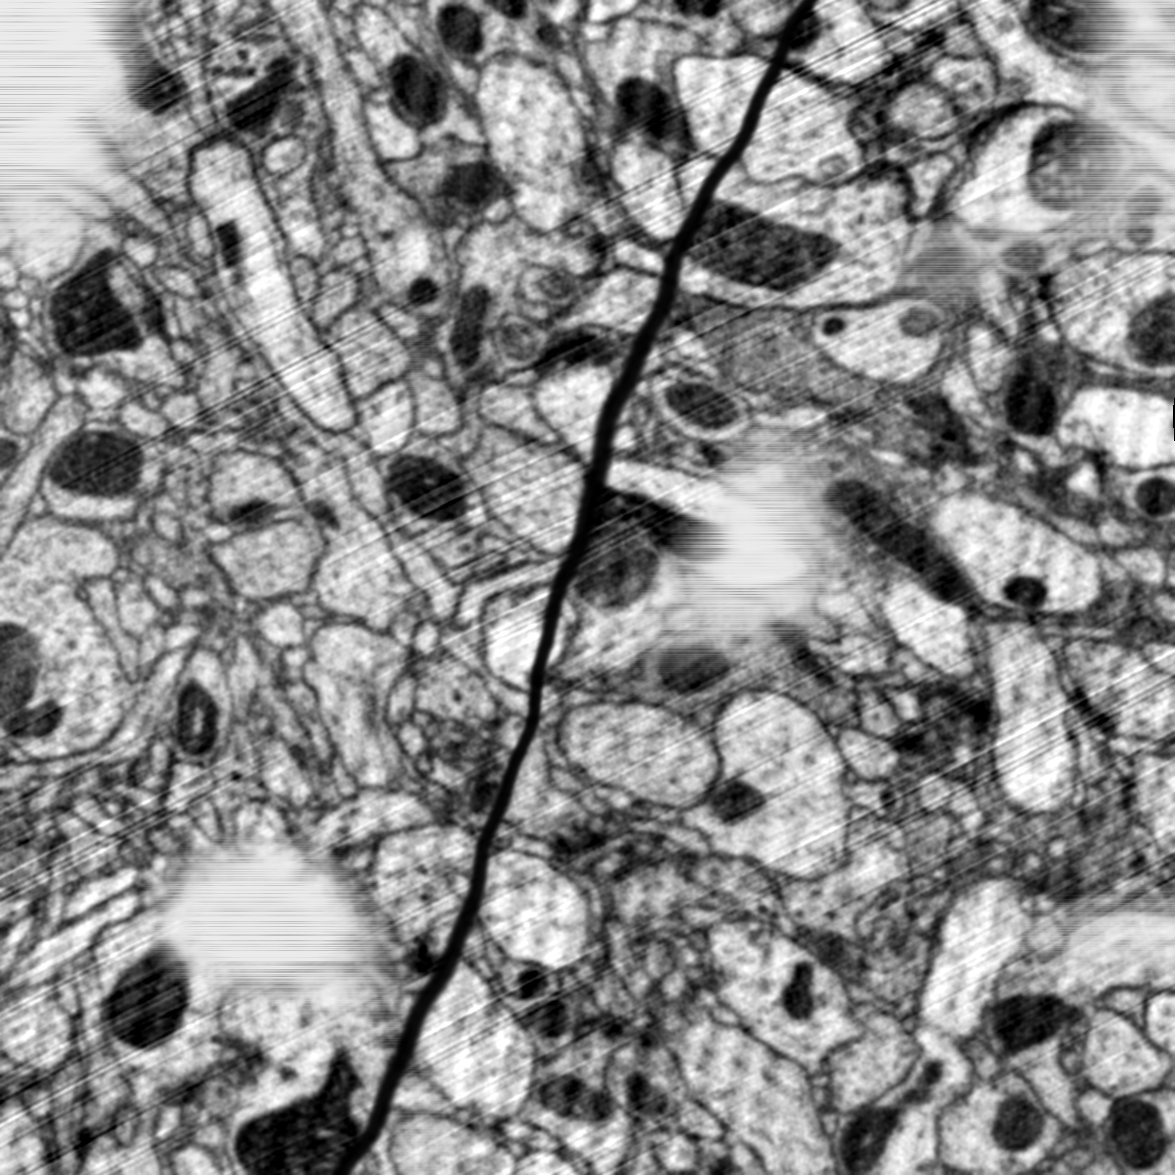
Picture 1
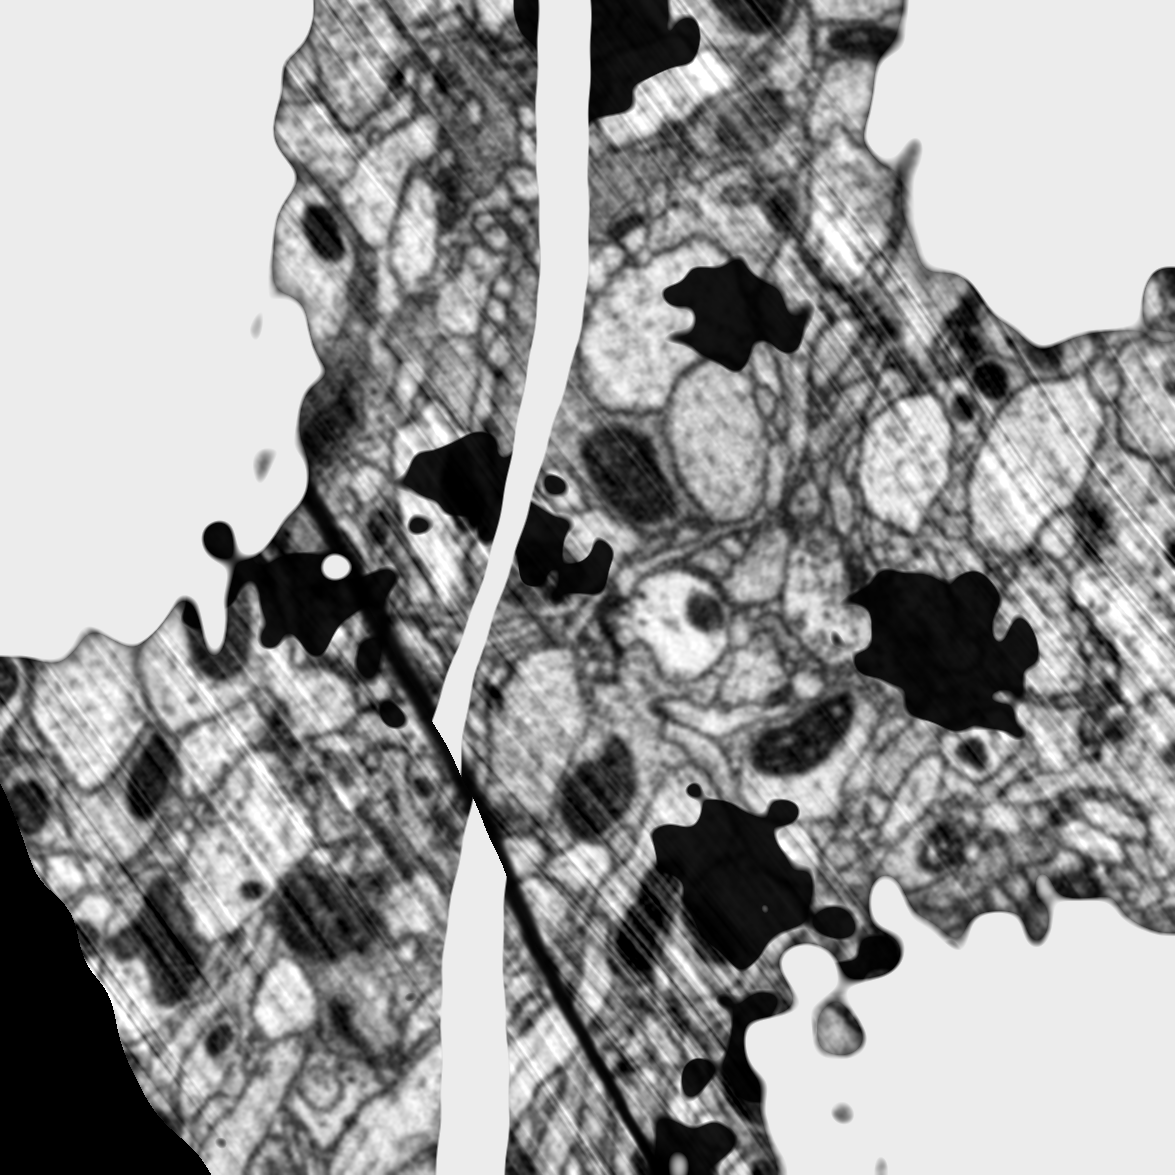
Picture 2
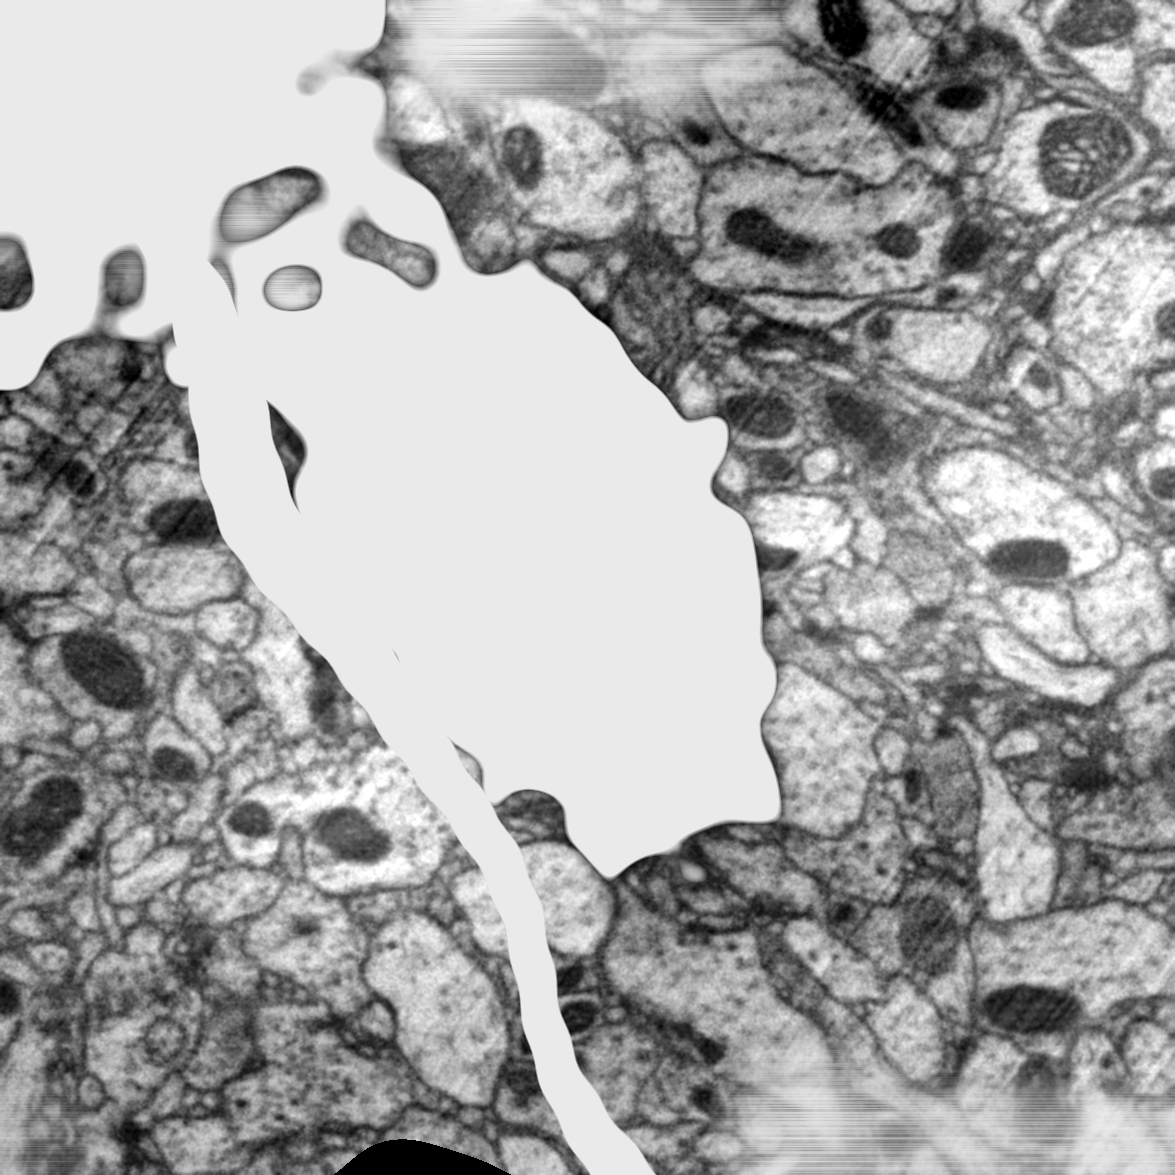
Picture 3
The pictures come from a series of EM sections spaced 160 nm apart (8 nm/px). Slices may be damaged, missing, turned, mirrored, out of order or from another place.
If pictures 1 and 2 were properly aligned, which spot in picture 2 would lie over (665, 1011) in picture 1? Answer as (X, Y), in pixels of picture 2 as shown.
(930, 286)

